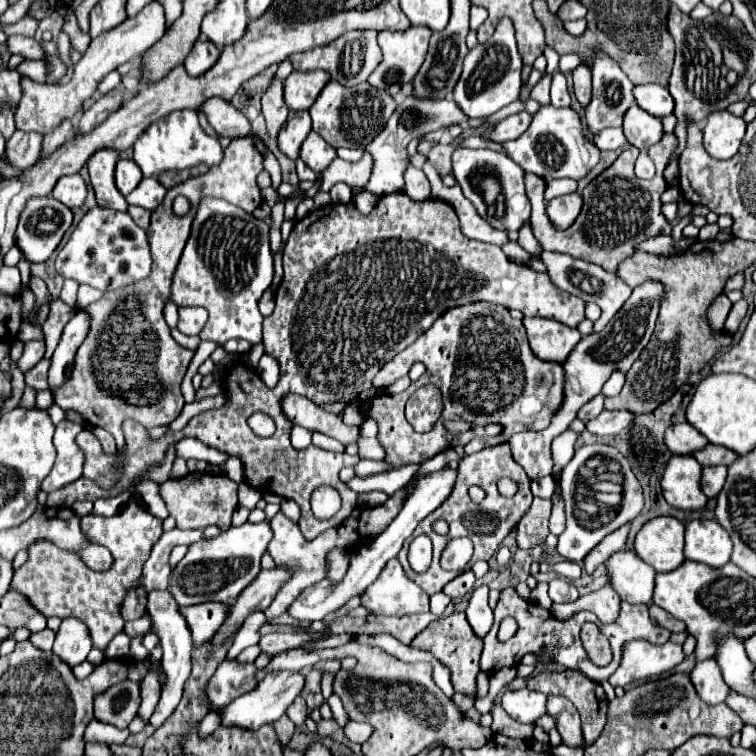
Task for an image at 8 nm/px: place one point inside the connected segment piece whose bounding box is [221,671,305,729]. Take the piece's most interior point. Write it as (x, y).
(269, 700)

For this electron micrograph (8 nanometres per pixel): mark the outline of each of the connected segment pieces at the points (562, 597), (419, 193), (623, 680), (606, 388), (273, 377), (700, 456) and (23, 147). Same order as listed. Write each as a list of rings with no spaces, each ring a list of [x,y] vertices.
[[[553,579],[549,581],[549,597],[553,603],[567,603],[567,601],[575,601],[579,593],[573,587],[573,583],[569,583],[567,579]]]
[[[409,165],[405,169],[405,193],[415,199],[415,201],[423,201],[431,197],[431,183],[425,177],[425,173],[413,165]]]
[[[627,641],[623,645],[623,657],[617,667],[617,671],[609,677],[609,683],[613,687],[625,687],[631,681],[647,679],[653,675],[661,675],[665,671],[671,671],[683,661],[681,645],[677,643],[663,643],[653,645],[649,641]]]
[[[613,373],[613,377],[603,385],[603,395],[605,397],[613,397],[613,395],[617,395],[619,391],[621,391],[621,387],[623,387],[623,383],[625,383],[625,377],[623,377],[623,373]]]
[[[263,355],[259,365],[257,365],[257,373],[261,377],[261,381],[267,385],[267,387],[275,387],[277,385],[277,379],[279,379],[279,365],[277,361],[271,357],[271,355]]]
[[[707,445],[705,449],[693,453],[693,457],[703,465],[733,465],[737,459],[739,459],[739,453],[733,453],[731,449],[727,447],[721,447],[721,445]]]
[[[15,131],[13,137],[7,141],[7,159],[9,159],[9,165],[19,167],[21,171],[29,169],[29,165],[33,165],[33,161],[39,159],[41,145],[43,145],[41,133]]]

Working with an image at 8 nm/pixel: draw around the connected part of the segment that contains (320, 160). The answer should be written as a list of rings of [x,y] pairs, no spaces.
[[[309,133],[309,137],[305,139],[303,147],[301,147],[301,159],[315,171],[321,173],[325,167],[329,167],[329,163],[337,157],[337,151],[331,145],[325,145],[325,141],[321,137],[317,137],[317,133]]]

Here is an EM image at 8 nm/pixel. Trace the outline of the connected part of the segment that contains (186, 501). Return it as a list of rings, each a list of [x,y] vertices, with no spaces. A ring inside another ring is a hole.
[[[189,473],[183,479],[167,479],[159,483],[159,495],[167,505],[169,515],[175,519],[179,529],[205,529],[207,525],[221,525],[227,529],[231,525],[231,515],[237,509],[237,485],[227,475]]]

